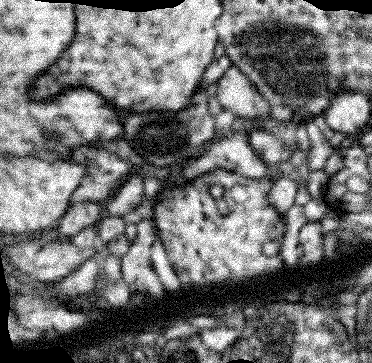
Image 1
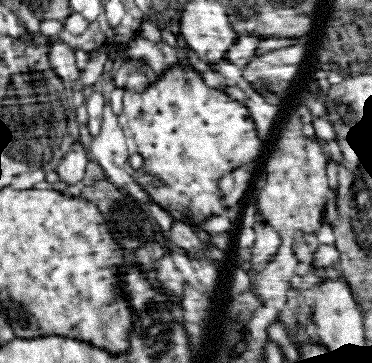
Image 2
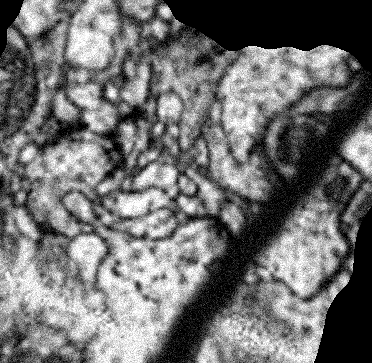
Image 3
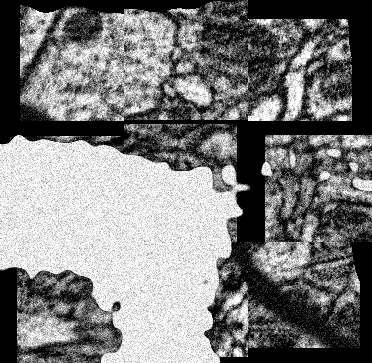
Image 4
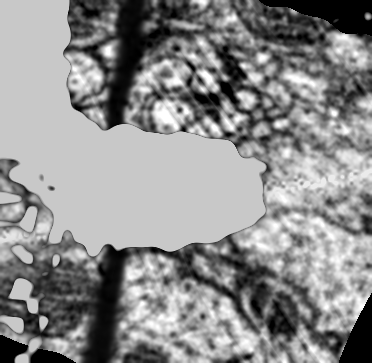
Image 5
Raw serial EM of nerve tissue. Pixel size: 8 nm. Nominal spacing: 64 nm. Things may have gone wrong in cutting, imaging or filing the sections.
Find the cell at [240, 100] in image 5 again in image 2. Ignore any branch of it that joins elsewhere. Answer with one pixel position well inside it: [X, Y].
[305, 244]

